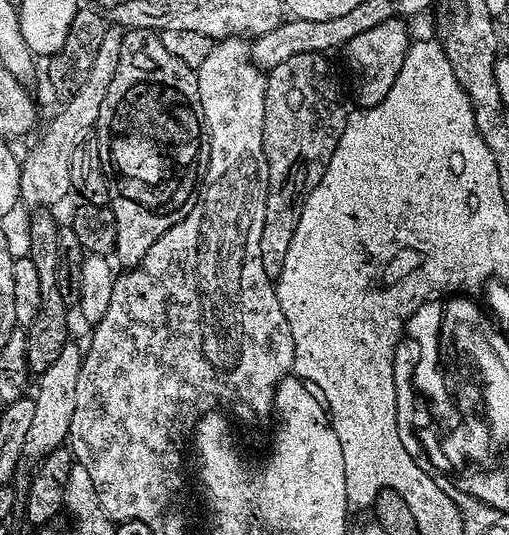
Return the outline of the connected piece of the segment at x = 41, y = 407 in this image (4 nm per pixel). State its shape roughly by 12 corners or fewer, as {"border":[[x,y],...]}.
{"border":[[67,342],[37,377],[22,460],[67,443],[84,352]]}

